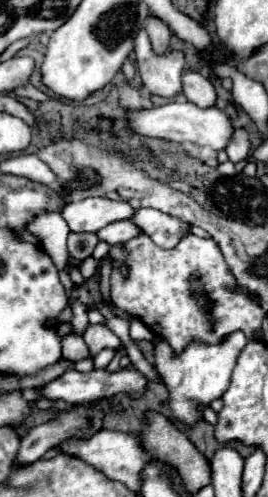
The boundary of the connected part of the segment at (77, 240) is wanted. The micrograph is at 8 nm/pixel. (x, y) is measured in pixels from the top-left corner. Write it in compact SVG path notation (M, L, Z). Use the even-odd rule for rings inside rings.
M69 234L67 240L67 250L71 250L71 256L77 260L85 260L93 254L95 246L99 244L99 238L95 238L95 234Z

